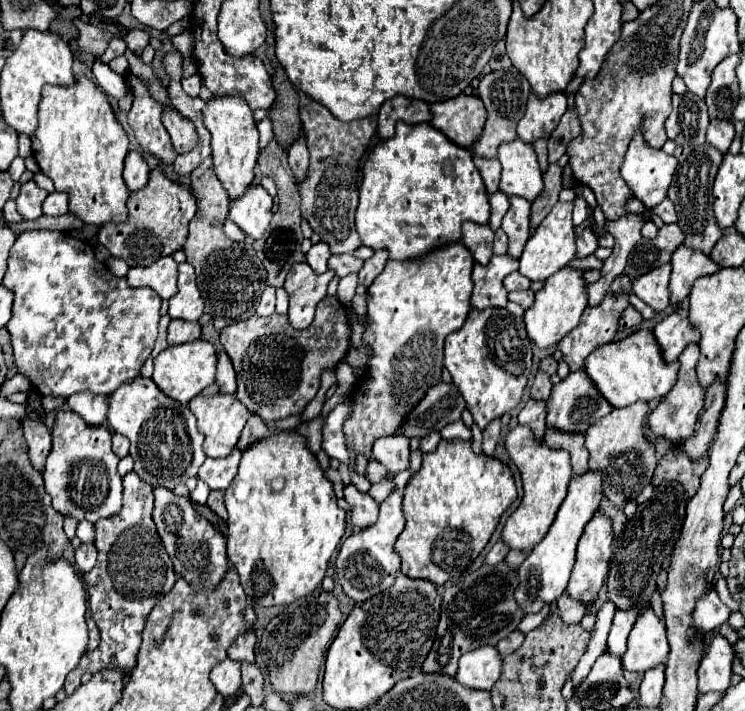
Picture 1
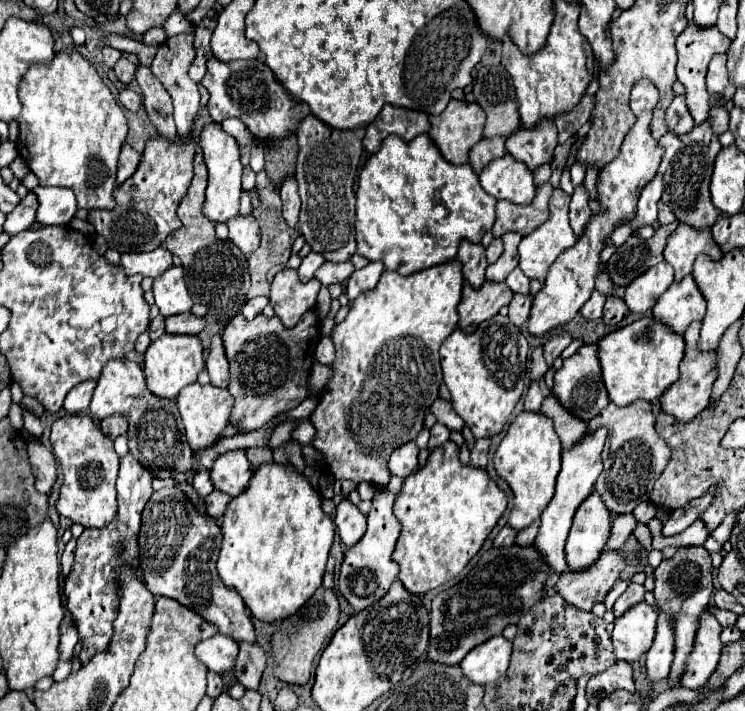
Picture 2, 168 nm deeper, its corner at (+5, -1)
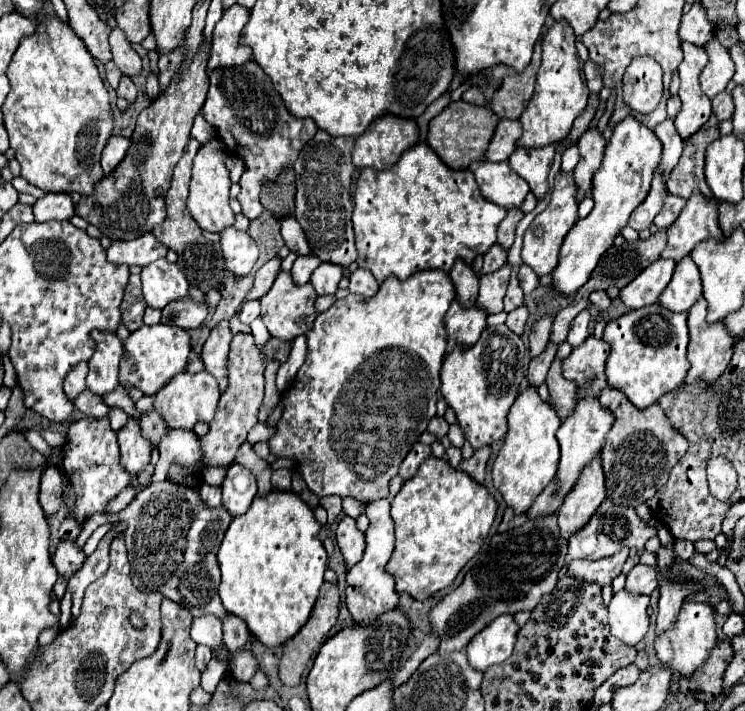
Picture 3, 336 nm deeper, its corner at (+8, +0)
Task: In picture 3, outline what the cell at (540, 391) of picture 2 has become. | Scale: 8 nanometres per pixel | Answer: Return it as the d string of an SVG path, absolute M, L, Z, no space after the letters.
M549 342L547 348L539 356L531 358L531 362L529 362L529 382L533 386L539 386L539 384L545 382L545 376L547 376L547 370L549 370L553 358L555 358L555 352L557 352L557 344Z

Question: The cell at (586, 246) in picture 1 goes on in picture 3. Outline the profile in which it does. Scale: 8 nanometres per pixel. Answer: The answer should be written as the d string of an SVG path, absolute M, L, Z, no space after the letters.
M593 126L579 138L577 146L581 150L581 160L575 166L573 176L575 176L575 182L579 186L579 200L583 200L585 192L591 188L591 178L593 178L595 170L601 166L605 138L603 138L601 130L597 126Z

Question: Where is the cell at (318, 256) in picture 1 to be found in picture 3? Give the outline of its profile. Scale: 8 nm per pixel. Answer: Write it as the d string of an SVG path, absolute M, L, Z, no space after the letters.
M309 254L309 256L299 256L299 258L295 260L293 268L291 268L293 282L295 282L295 284L307 284L309 278L311 278L311 274L313 274L313 270L315 270L319 264L321 264L321 260L319 260L317 256L313 256L313 254Z

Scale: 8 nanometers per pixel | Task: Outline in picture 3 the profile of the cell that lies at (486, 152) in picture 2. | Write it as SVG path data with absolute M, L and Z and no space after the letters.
M501 120L495 130L495 136L487 148L487 160L491 160L491 162L507 160L509 154L515 150L519 136L521 136L519 120Z

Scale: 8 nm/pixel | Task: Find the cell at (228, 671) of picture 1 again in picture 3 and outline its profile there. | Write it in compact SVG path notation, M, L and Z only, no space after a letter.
M203 616L203 618L193 618L191 624L191 638L197 644L205 644L209 648L219 648L223 646L223 636L221 636L221 620Z

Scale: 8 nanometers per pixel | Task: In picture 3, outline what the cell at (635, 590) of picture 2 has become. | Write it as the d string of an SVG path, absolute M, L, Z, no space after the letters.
M635 564L633 570L627 574L625 586L627 586L627 590L631 590L635 594L651 594L659 586L655 568L645 566L645 564Z

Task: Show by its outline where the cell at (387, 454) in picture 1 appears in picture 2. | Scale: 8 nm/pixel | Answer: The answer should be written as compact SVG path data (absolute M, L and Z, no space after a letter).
M414 441L398 447L390 459L388 459L388 467L394 475L398 477L408 477L416 467L418 467L418 447Z

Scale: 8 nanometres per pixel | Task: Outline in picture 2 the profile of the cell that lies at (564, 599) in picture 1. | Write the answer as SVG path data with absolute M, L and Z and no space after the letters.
M604 551L590 569L580 573L564 571L556 581L556 593L562 595L570 605L590 611L592 605L602 601L604 595L612 589L624 567L626 559L614 551Z

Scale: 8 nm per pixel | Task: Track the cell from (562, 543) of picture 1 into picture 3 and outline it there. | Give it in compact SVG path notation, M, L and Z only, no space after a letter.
M577 398L575 402L575 410L571 416L567 416L567 420L563 420L561 428L557 430L557 440L561 444L561 462L559 462L559 496L563 498L571 486L577 482L579 472L585 468L585 464L601 452L603 442L607 432L613 426L613 412L607 410L605 406L601 406L599 398Z

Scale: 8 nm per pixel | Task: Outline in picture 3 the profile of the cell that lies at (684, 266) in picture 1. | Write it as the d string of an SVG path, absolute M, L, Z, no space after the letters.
M699 190L687 200L687 206L683 208L679 220L667 230L667 248L663 250L663 258L673 258L679 262L685 254L689 254L695 244L707 238L717 238L723 240L723 232L719 230L717 222L717 198L703 198Z

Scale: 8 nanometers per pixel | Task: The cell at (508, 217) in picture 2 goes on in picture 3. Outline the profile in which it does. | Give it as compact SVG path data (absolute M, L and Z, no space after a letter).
M507 210L507 216L505 220L499 224L499 230L497 230L497 242L509 250L513 246L513 238L515 238L515 226L517 222L523 218L523 212L521 210Z

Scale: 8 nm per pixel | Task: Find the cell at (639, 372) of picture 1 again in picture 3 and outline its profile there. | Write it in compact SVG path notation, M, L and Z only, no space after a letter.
M661 304L629 310L607 324L603 340L611 344L611 354L607 360L609 386L623 390L637 408L655 404L663 394L685 382L689 370L687 314L673 314Z

